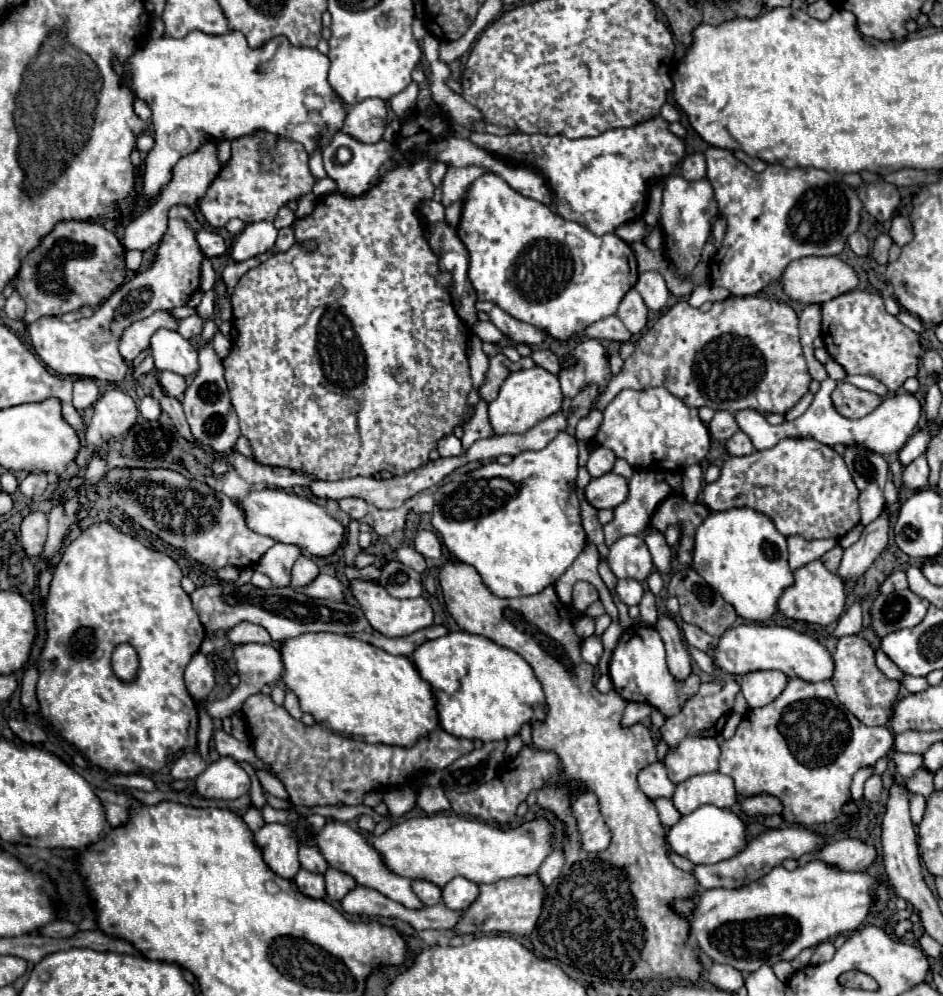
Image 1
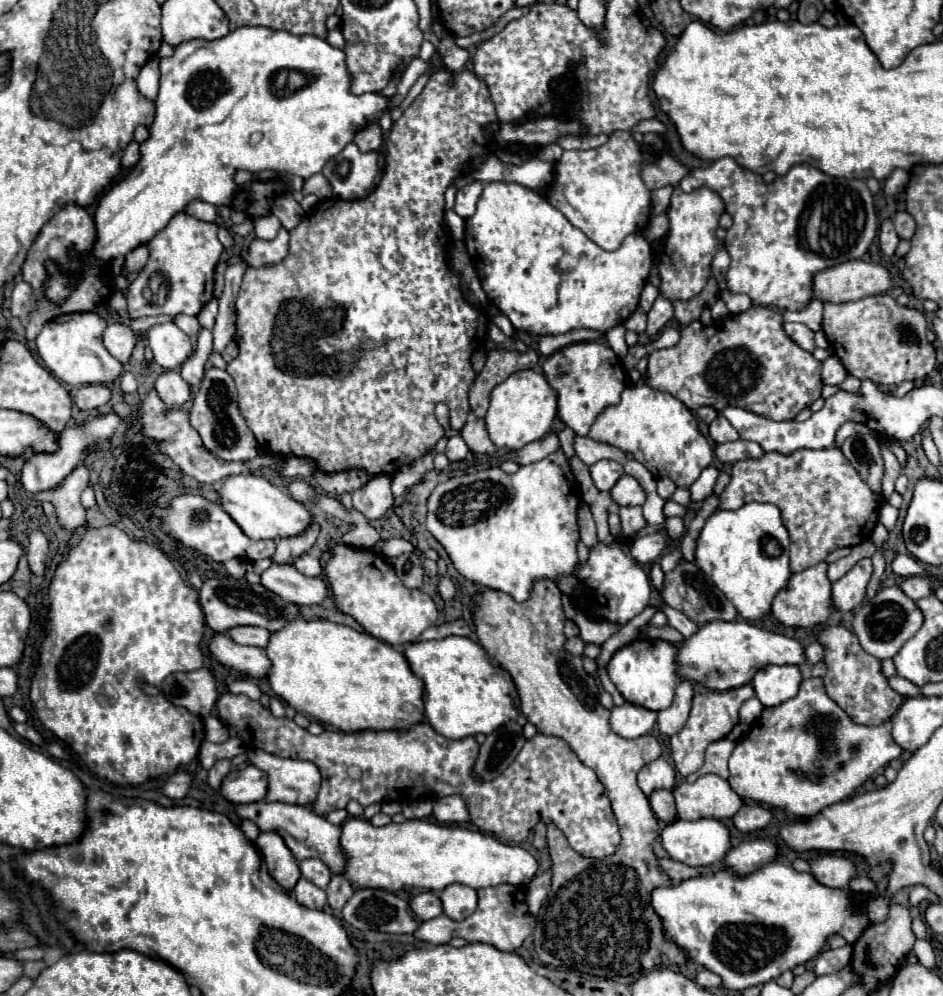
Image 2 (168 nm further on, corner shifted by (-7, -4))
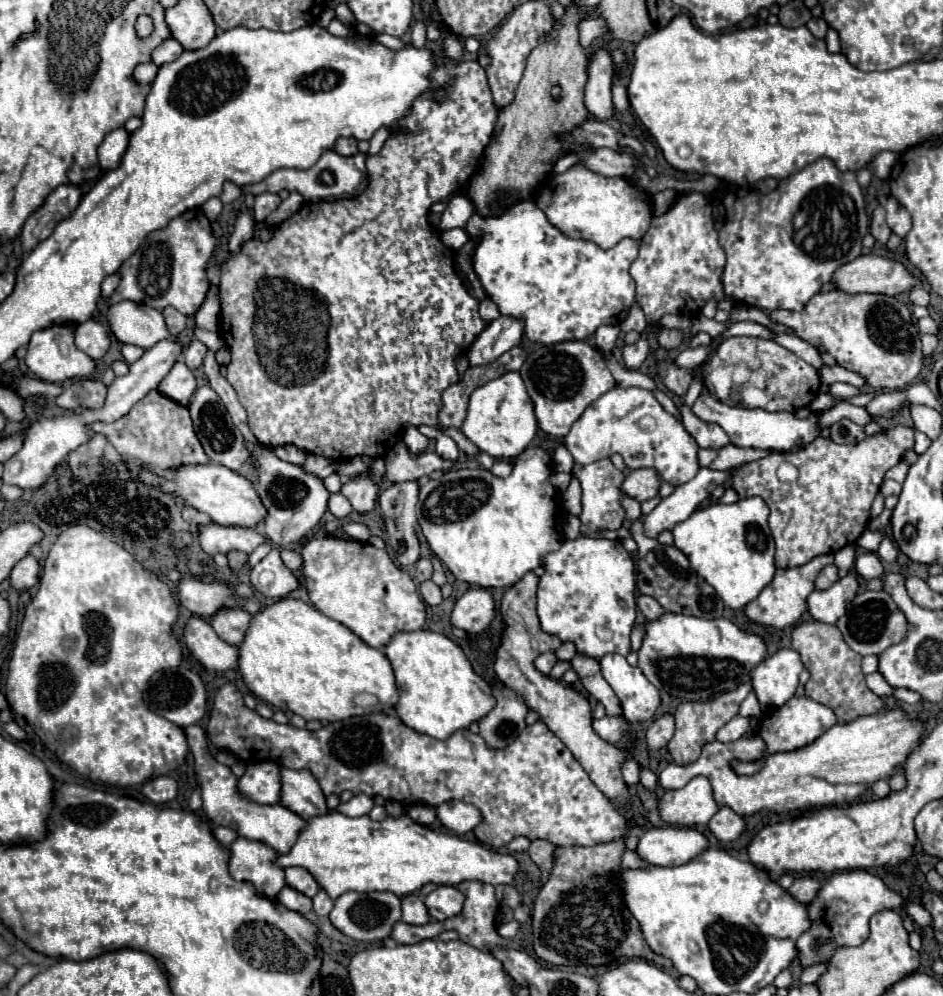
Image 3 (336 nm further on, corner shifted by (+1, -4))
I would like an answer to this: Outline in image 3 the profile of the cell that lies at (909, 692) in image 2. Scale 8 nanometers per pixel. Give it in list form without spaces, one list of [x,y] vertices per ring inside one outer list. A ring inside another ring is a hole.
[[[871,673],[871,675],[867,675],[867,687],[869,687],[873,693],[881,695],[881,697],[893,695],[893,687],[885,681],[885,677],[883,677],[881,673]]]

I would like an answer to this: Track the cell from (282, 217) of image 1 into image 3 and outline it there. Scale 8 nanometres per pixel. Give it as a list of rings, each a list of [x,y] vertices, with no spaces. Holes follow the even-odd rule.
[[[263,193],[263,195],[255,197],[255,209],[253,209],[255,221],[257,221],[257,223],[265,221],[265,217],[267,217],[269,213],[273,213],[273,211],[279,207],[279,203],[281,203],[281,199],[279,199],[279,195],[275,195],[275,193]]]

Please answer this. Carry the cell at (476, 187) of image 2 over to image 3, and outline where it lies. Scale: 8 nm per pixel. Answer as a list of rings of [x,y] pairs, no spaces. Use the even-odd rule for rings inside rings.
[[[455,195],[447,209],[443,211],[443,217],[441,217],[441,229],[453,229],[453,227],[465,227],[467,219],[473,215],[475,207],[471,205],[471,199],[465,197],[465,195]]]

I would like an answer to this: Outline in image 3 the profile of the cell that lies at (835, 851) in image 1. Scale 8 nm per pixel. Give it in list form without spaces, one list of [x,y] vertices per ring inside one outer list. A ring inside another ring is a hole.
[[[805,873],[805,875],[801,875],[801,877],[797,877],[797,879],[793,881],[793,885],[789,887],[789,893],[791,893],[795,899],[799,899],[801,903],[809,905],[809,903],[817,897],[819,889],[821,889],[821,881],[819,881],[817,877]]]

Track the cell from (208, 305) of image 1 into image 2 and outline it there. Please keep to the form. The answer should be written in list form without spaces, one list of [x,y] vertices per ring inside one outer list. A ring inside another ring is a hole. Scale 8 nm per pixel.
[[[201,329],[195,351],[191,353],[191,357],[181,367],[183,379],[193,389],[199,387],[199,383],[203,379],[203,373],[205,373],[205,367],[207,367],[207,361],[209,361],[209,353],[211,353],[211,345],[213,345],[213,333],[209,329]]]

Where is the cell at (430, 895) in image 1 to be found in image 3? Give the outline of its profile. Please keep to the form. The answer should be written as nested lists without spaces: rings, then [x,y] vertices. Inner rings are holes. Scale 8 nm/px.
[[[407,895],[401,899],[403,903],[403,921],[411,925],[425,925],[429,923],[429,911],[419,895]]]

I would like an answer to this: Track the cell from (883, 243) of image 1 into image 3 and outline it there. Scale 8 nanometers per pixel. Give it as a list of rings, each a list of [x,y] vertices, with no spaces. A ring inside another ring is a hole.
[[[877,207],[873,211],[873,217],[871,217],[871,235],[879,241],[879,243],[887,243],[889,235],[891,235],[891,229],[887,227],[885,223],[885,209],[883,207]]]

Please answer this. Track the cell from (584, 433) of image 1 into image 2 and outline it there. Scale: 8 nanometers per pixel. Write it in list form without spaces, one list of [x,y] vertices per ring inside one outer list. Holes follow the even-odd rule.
[[[581,341],[559,349],[545,359],[541,371],[557,395],[559,419],[577,435],[587,435],[597,415],[605,407],[619,403],[619,395],[627,383],[627,373],[621,359],[613,353],[611,347],[599,341]]]

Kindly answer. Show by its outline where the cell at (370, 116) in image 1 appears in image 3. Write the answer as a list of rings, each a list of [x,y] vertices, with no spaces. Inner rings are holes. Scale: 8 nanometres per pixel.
[[[341,137],[339,141],[337,141],[337,145],[335,145],[335,151],[339,153],[339,155],[355,155],[355,153],[359,153],[359,149],[357,149],[357,143],[359,141],[355,141],[353,137]]]

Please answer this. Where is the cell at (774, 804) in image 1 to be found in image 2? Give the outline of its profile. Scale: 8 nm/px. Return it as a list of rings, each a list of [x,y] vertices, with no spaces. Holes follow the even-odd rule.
[[[745,803],[733,817],[733,825],[741,831],[741,833],[751,833],[755,829],[761,829],[769,823],[771,813],[759,805],[749,805]]]

